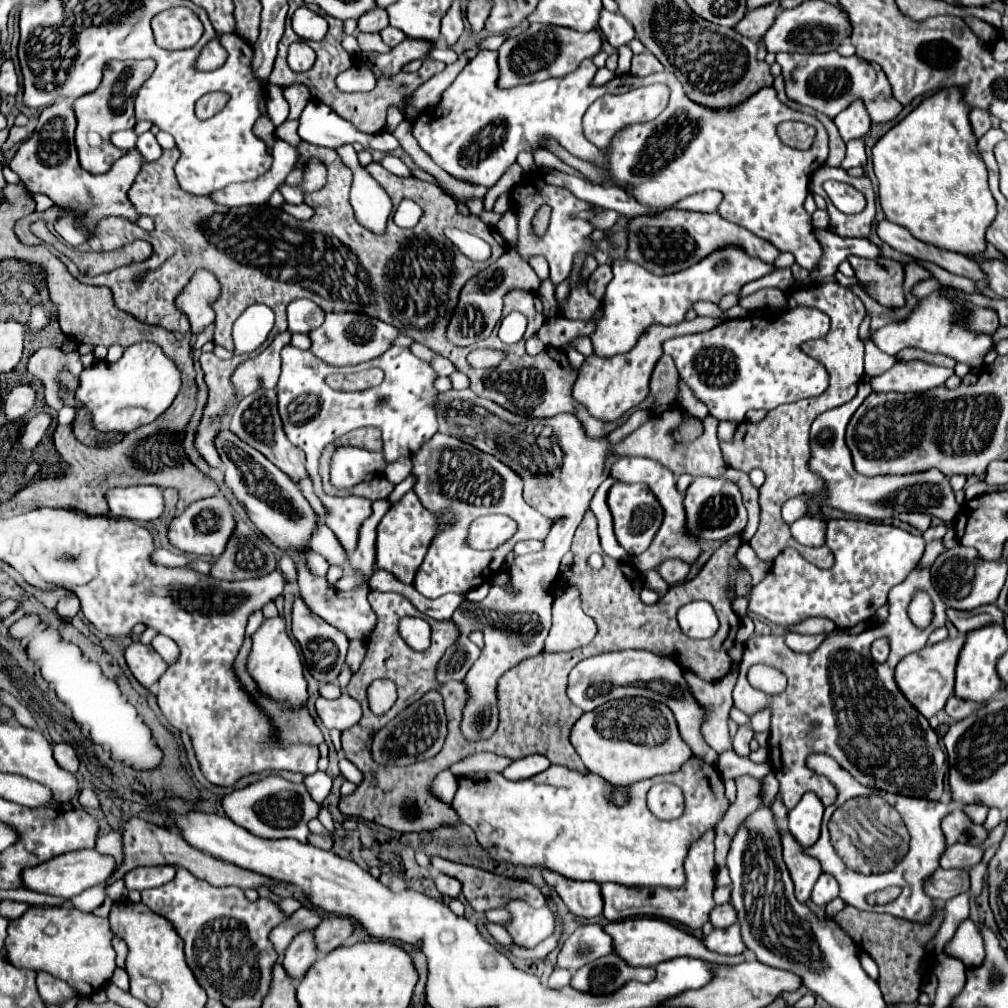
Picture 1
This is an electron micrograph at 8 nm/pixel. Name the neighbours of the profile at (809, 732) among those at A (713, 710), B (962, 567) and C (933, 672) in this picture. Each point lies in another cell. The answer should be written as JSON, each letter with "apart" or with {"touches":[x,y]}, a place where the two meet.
{"A":{"touches":[735,685]},"B":{"touches":[936,588]},"C":{"touches":[900,690]}}

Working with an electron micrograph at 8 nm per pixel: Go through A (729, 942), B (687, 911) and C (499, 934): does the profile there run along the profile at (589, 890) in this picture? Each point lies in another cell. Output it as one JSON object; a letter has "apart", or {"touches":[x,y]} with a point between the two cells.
{"A":"apart","B":{"touches":[602,899]},"C":"apart"}

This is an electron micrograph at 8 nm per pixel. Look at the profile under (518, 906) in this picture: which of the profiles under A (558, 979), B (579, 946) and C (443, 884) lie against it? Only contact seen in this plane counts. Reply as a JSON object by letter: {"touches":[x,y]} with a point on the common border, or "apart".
{"A":"apart","B":"apart","C":"apart"}

